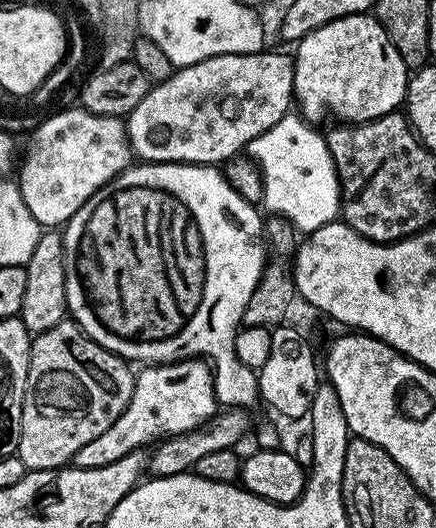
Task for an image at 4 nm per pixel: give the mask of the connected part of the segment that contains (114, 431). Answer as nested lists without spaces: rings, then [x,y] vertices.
[[[190,359],[188,361],[172,361],[170,365],[145,365],[142,373],[136,374],[133,383],[133,394],[119,419],[99,435],[99,439],[91,439],[91,443],[79,447],[79,451],[73,456],[72,464],[79,469],[94,469],[95,467],[107,467],[115,459],[123,459],[123,455],[140,450],[141,445],[148,441],[156,442],[166,435],[177,433],[190,433],[193,429],[199,429],[210,417],[218,412],[219,404],[213,393],[213,370],[204,360]]]

